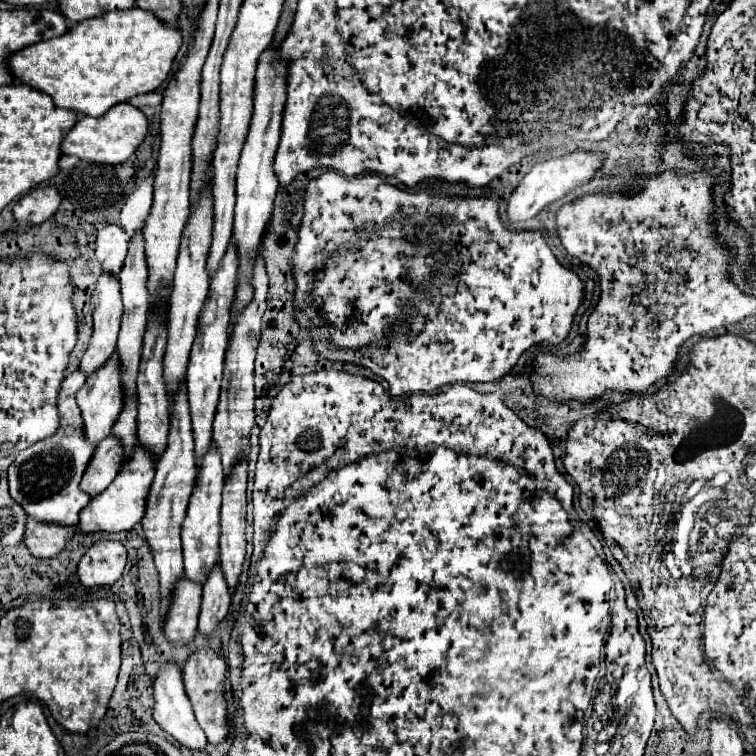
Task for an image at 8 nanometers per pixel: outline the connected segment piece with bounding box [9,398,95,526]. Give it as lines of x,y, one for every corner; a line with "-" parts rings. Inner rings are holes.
61,398
57,408
61,422
59,430
53,436
23,450
9,466
9,494
19,506
23,506
27,516
39,522
75,526
79,520
79,510
91,500
81,492
79,480
95,446
87,444
83,438
83,420
75,398

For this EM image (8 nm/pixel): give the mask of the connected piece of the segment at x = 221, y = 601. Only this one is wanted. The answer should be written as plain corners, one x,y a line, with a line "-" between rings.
215,566
207,582
203,584
203,602
201,602
201,614
199,614
199,632
203,636
209,636
219,628
219,624
227,616
229,604
231,604
231,594
223,580
221,568

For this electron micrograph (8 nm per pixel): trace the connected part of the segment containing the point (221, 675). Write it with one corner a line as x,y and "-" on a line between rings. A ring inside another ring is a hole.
203,648
195,654
191,654
191,658
187,660
185,668
183,668
183,682
185,682
185,692
191,700
195,718
199,722
199,726
203,728
209,744
219,746
227,740
229,728
227,728
227,700
223,694
223,682
227,678
227,664
223,662
223,658
219,654
215,654
209,648

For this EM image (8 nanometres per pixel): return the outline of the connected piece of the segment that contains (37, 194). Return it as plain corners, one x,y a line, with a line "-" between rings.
53,186
33,188
29,194
15,202
13,216
19,224
43,224
55,216
59,204
61,196

